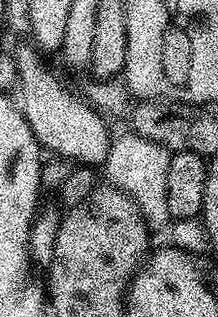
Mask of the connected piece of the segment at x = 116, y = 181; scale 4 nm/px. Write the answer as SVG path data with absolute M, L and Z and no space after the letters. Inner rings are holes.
M129 132L119 140L114 139L110 143L103 162L103 168L105 168L108 178L106 181L131 198L143 222L153 230L170 221L165 199L166 175L169 172L170 161L170 149L140 136L138 133Z

